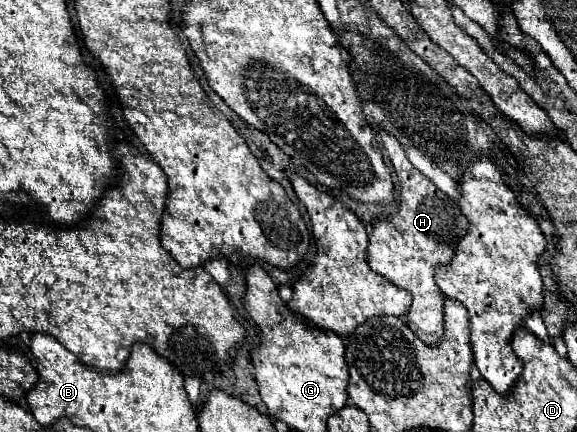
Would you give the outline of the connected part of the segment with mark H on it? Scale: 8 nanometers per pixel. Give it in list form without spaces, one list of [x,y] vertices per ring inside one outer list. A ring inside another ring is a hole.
[[[380,133],[382,143],[390,155],[392,167],[400,181],[400,205],[398,209],[374,223],[374,233],[368,245],[368,265],[372,271],[388,279],[400,289],[412,293],[412,309],[406,315],[408,327],[428,345],[438,345],[444,333],[444,293],[434,281],[434,271],[444,265],[448,267],[458,241],[468,233],[468,219],[448,195],[444,195],[428,177],[424,177],[406,157],[396,137]]]

